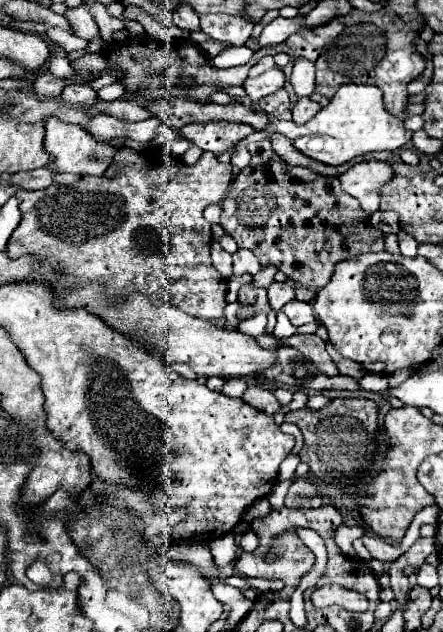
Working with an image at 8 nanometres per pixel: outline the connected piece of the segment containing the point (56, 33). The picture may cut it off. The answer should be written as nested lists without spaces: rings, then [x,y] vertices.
[[[52,27],[52,29],[50,29],[50,39],[52,39],[52,41],[56,41],[56,43],[60,43],[60,47],[62,47],[64,51],[78,51],[78,49],[86,49],[86,45],[88,45],[84,39],[76,37],[74,33],[68,33],[68,31],[60,29],[60,27]]]

